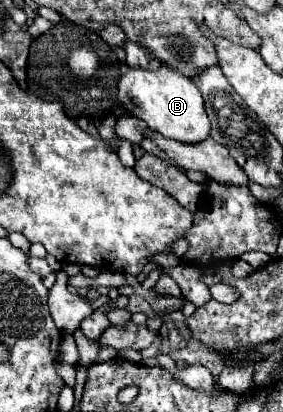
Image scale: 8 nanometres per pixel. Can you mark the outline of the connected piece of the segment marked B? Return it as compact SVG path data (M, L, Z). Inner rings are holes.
M171 65L151 69L151 67L127 67L117 85L117 101L125 109L125 113L145 121L149 129L159 131L169 139L177 139L183 143L197 143L207 139L209 135L209 117L205 113L203 97L195 83L181 75Z

